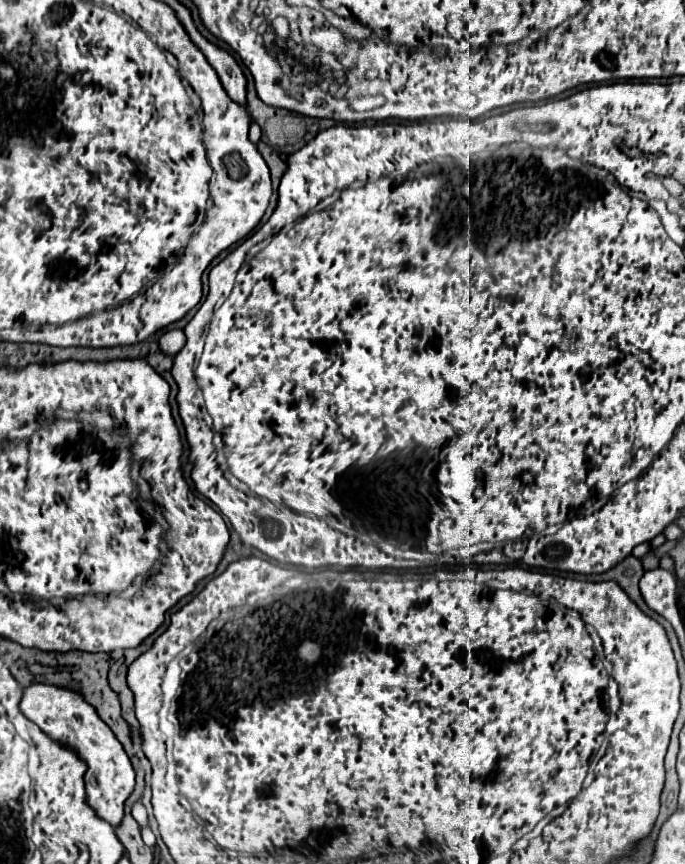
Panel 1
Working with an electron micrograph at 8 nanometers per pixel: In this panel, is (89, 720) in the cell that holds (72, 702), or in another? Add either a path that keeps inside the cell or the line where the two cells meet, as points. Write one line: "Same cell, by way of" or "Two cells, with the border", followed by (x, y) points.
Same cell, by way of (83, 709)

